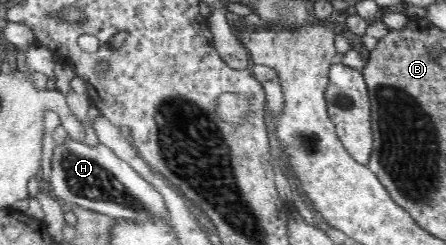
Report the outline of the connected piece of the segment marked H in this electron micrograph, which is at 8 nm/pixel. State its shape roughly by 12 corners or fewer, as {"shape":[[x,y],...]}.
{"shape":[[67,137],[50,181],[64,205],[171,229],[166,200],[106,145]]}

